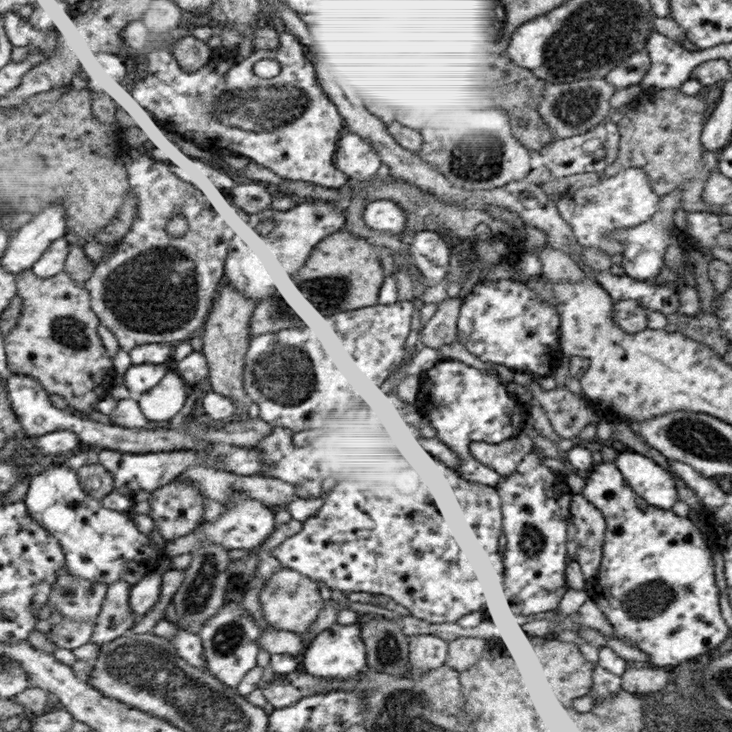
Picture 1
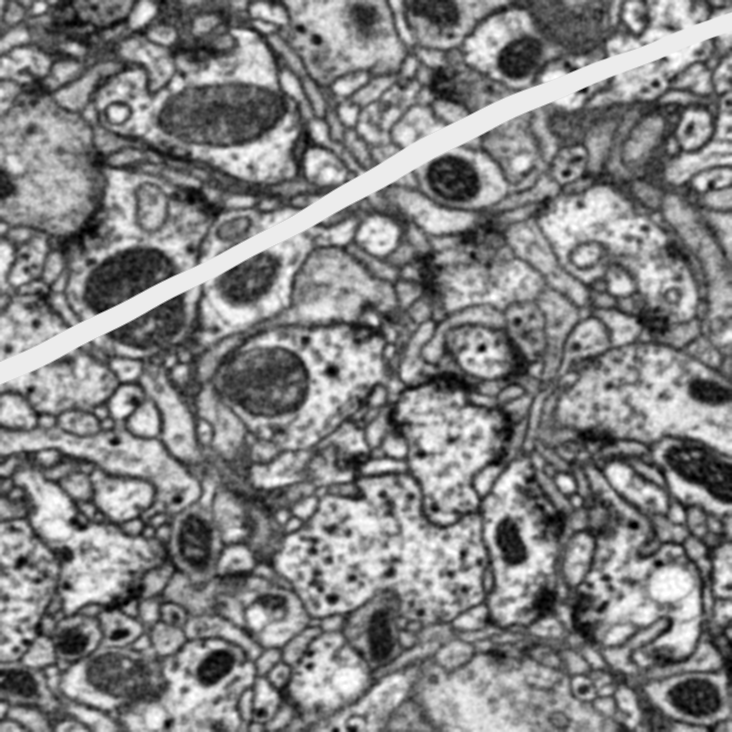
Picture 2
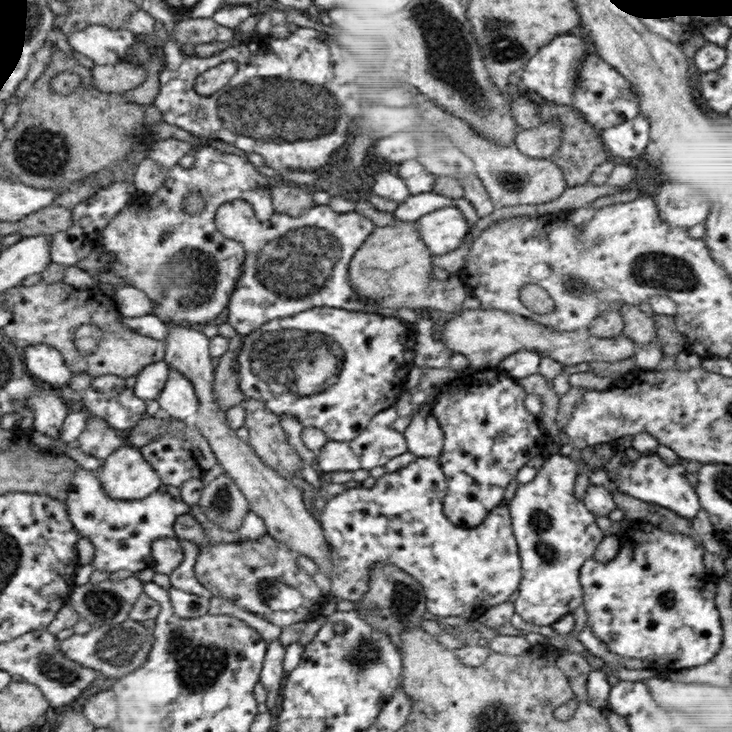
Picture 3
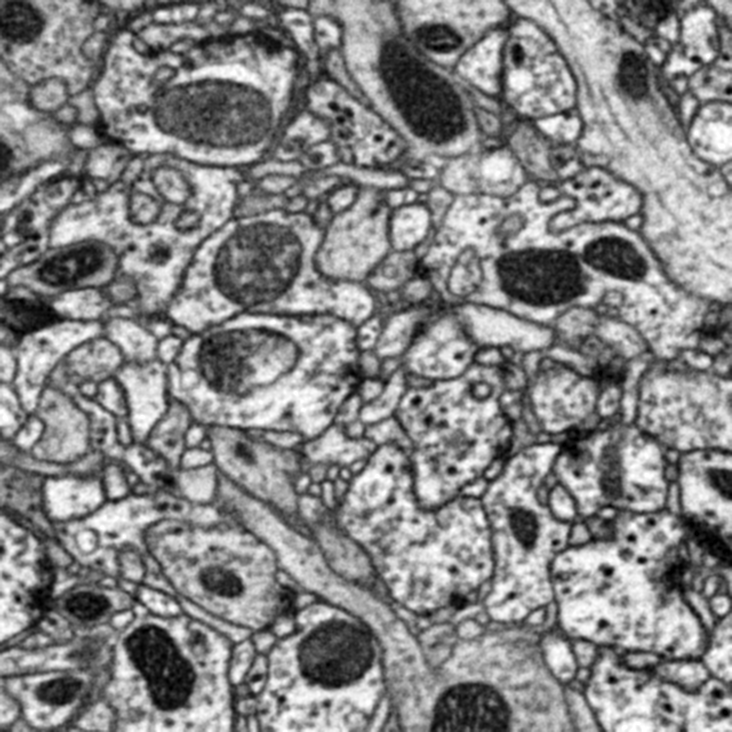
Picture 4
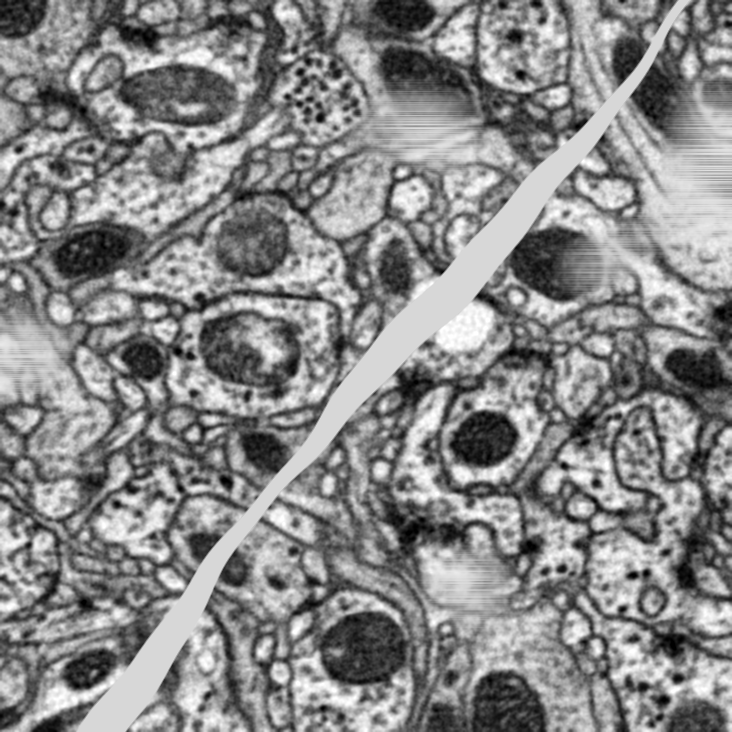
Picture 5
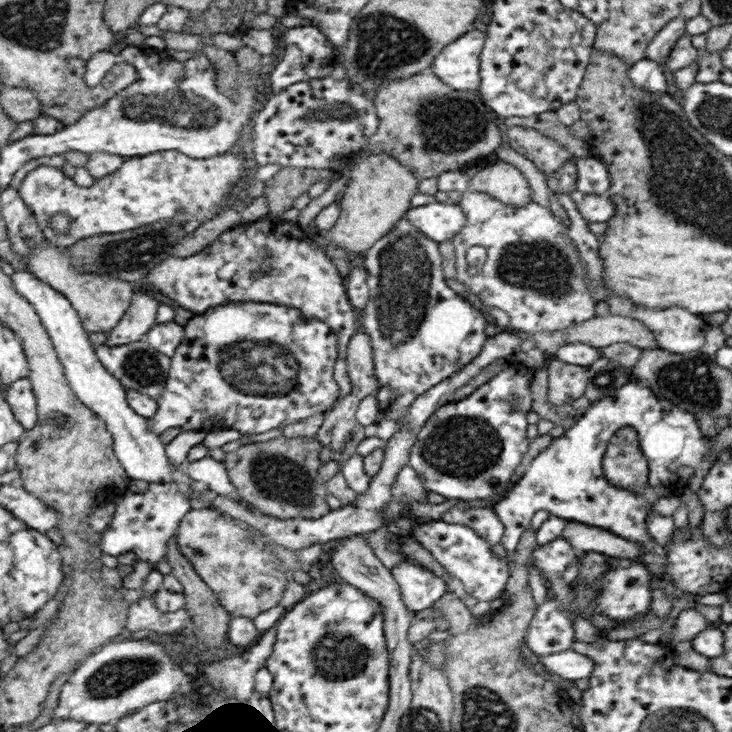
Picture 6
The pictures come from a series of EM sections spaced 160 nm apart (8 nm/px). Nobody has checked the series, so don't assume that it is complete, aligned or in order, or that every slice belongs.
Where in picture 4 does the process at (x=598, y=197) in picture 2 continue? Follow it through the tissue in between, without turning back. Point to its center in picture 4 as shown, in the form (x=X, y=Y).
(x=525, y=271)

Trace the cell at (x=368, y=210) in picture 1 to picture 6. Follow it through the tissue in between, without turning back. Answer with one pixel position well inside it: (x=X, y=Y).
(x=440, y=220)

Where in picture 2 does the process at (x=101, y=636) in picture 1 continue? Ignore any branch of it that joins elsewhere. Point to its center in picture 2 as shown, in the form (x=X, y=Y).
(x=119, y=631)

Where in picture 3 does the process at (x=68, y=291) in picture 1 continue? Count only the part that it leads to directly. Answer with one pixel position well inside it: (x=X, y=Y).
(x=48, y=314)

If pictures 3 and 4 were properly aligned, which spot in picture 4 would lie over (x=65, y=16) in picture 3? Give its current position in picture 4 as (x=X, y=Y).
(x=8, y=29)

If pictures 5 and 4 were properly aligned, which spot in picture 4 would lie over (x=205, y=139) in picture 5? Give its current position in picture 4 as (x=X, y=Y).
(x=215, y=157)

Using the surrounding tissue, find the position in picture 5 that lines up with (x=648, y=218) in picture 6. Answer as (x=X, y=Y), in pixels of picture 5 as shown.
(x=660, y=203)

